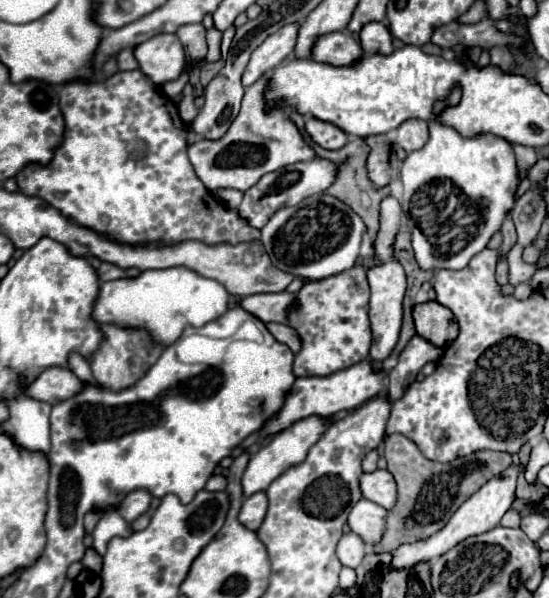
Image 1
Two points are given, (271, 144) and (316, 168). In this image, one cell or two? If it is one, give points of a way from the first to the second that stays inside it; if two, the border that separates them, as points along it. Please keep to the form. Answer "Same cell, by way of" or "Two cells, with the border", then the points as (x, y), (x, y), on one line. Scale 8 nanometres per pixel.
Two cells, with the border (244, 192), (253, 187), (253, 185), (256, 185), (257, 181), (267, 173), (278, 171), (287, 165), (299, 163), (299, 161), (316, 159), (318, 156)

